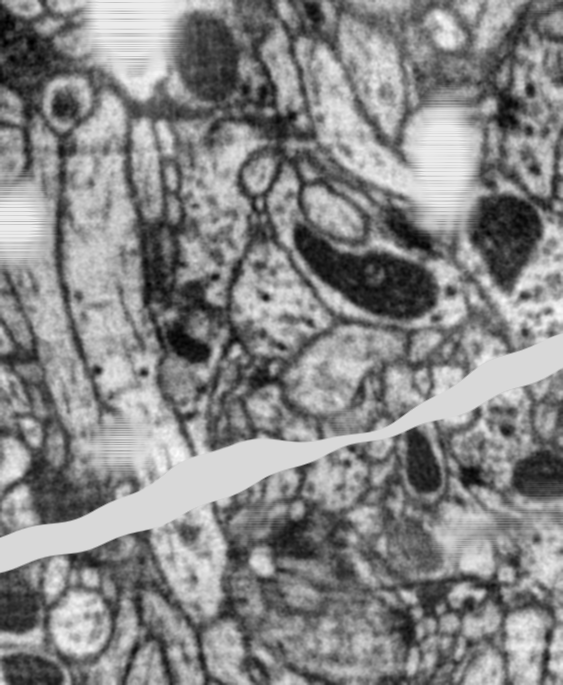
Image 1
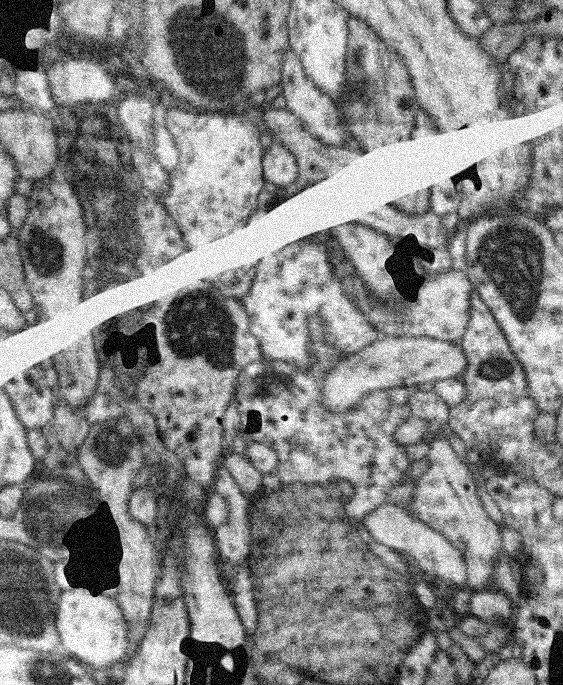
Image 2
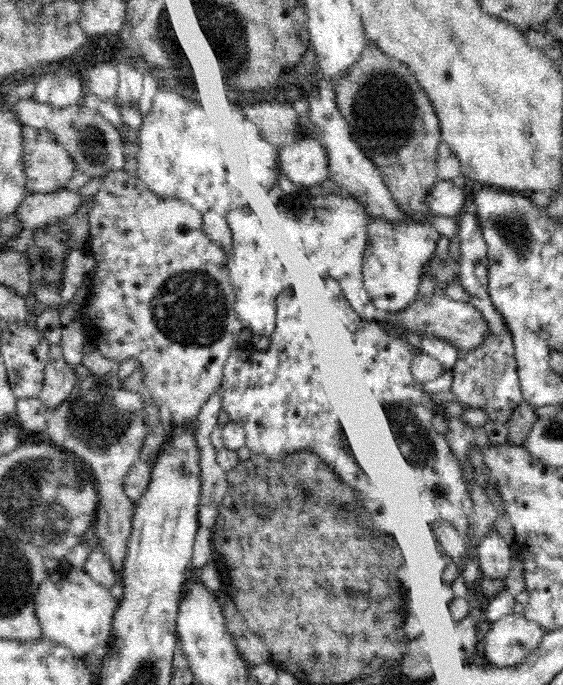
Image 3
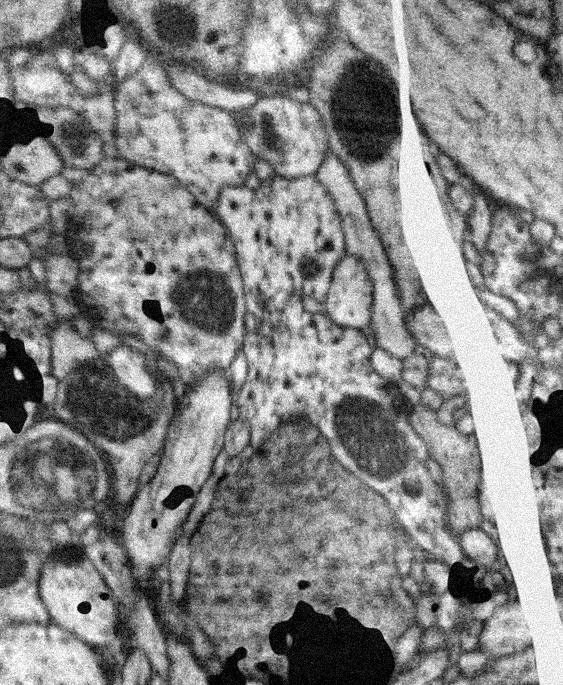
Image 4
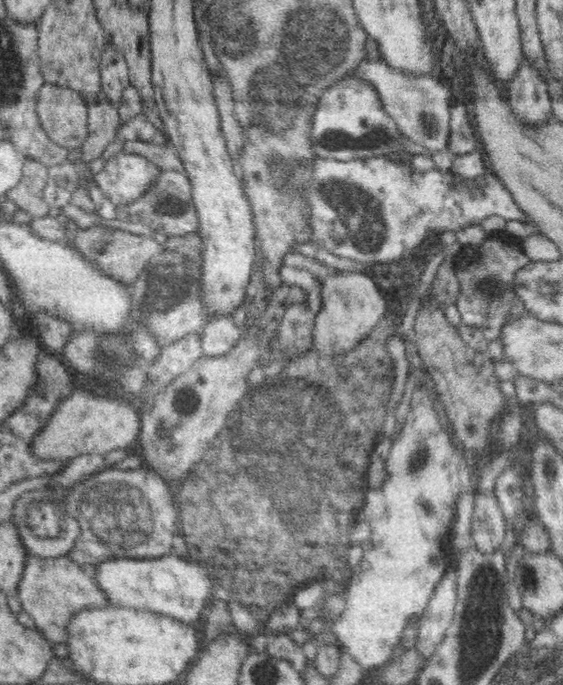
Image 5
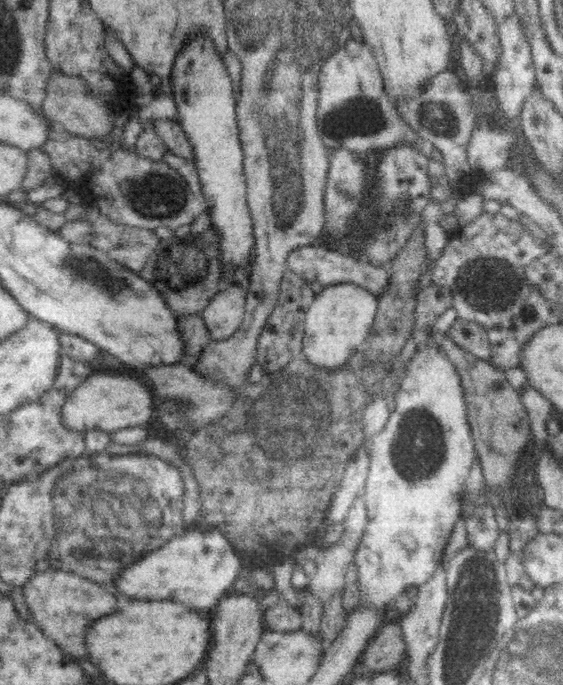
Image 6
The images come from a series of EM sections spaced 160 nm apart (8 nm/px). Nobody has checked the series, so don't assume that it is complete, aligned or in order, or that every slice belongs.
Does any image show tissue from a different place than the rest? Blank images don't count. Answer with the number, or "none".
none

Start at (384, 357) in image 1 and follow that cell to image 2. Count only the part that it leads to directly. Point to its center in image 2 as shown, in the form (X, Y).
(394, 362)

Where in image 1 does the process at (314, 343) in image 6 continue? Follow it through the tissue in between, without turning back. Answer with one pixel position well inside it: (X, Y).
(327, 211)

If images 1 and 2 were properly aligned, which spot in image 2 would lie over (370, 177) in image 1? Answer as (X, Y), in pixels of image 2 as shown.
(400, 216)

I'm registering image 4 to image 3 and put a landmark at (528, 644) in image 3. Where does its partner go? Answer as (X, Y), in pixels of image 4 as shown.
(517, 650)

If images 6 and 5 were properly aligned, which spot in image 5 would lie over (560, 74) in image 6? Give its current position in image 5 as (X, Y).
(550, 75)

